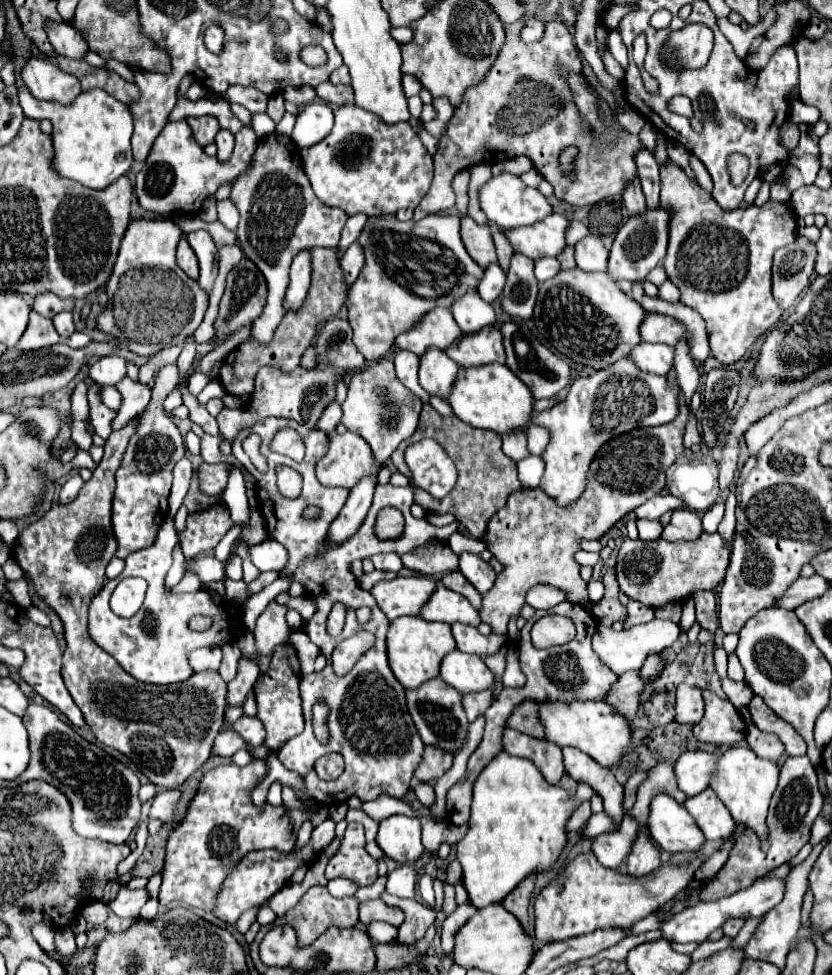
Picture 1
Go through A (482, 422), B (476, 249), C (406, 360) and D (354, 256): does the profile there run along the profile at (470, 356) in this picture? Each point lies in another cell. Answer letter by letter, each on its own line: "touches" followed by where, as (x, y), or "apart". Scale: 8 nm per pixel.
A: touches (482, 364)
B: apart
C: apart
D: apart

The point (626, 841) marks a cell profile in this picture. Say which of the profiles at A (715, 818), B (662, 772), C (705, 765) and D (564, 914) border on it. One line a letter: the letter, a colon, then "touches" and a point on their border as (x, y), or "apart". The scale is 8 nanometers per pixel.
A: apart
B: touches (634, 818)
C: apart
D: touches (602, 864)

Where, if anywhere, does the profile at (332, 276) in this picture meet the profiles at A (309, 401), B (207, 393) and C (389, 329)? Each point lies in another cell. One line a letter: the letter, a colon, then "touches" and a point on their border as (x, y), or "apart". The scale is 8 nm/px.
A: touches (272, 365)
B: touches (222, 386)
C: touches (347, 295)

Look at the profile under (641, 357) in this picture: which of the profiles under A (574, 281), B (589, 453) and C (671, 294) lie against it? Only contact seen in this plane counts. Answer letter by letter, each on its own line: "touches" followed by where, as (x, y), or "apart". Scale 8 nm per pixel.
A: touches (634, 347)
B: touches (644, 370)
C: apart

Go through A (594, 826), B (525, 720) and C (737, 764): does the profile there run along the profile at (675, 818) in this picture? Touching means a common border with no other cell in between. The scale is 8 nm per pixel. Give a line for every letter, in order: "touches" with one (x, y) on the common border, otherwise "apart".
A: apart
B: apart
C: apart

